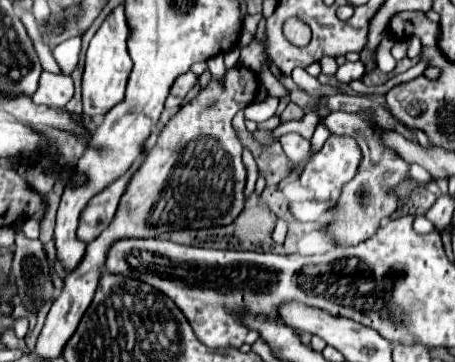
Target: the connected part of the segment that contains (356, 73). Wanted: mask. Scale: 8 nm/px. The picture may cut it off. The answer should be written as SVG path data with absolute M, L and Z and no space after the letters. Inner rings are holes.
M346 61L346 63L340 65L338 71L334 73L336 81L338 81L338 83L344 83L344 85L348 85L348 83L352 83L352 81L356 81L356 79L362 79L362 75L364 75L364 65L362 65L362 61L356 61L356 63Z

